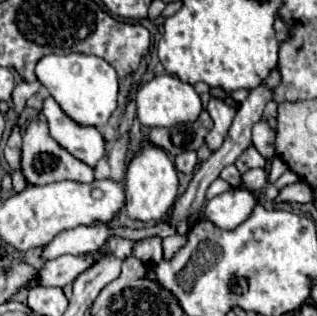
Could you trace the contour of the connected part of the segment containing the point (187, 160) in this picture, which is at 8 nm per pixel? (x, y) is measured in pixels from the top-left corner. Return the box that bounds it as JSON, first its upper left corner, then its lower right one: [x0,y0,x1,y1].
[174,152,196,174]

